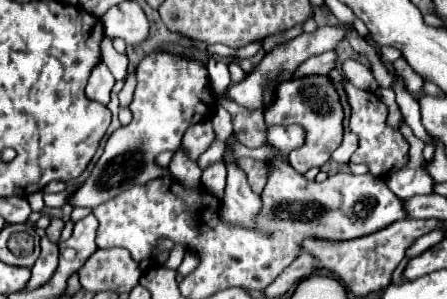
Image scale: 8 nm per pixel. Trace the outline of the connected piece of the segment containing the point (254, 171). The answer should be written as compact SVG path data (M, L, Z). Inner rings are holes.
M241 158L239 164L243 164L243 170L247 172L249 180L251 180L251 188L259 194L265 184L267 184L267 176L269 176L269 170L265 166L265 162L261 160L253 160L253 158Z

